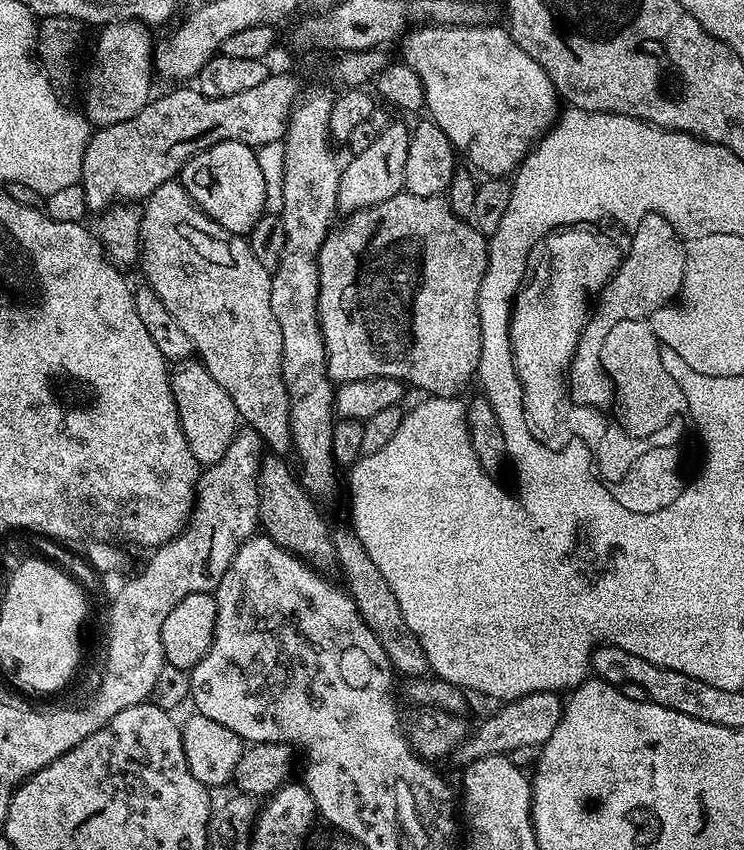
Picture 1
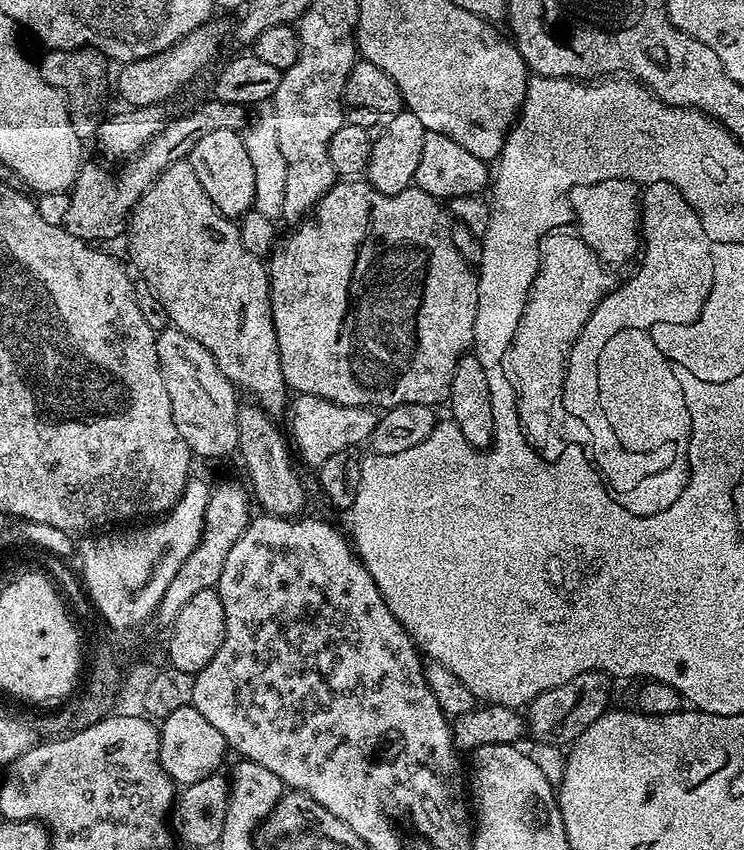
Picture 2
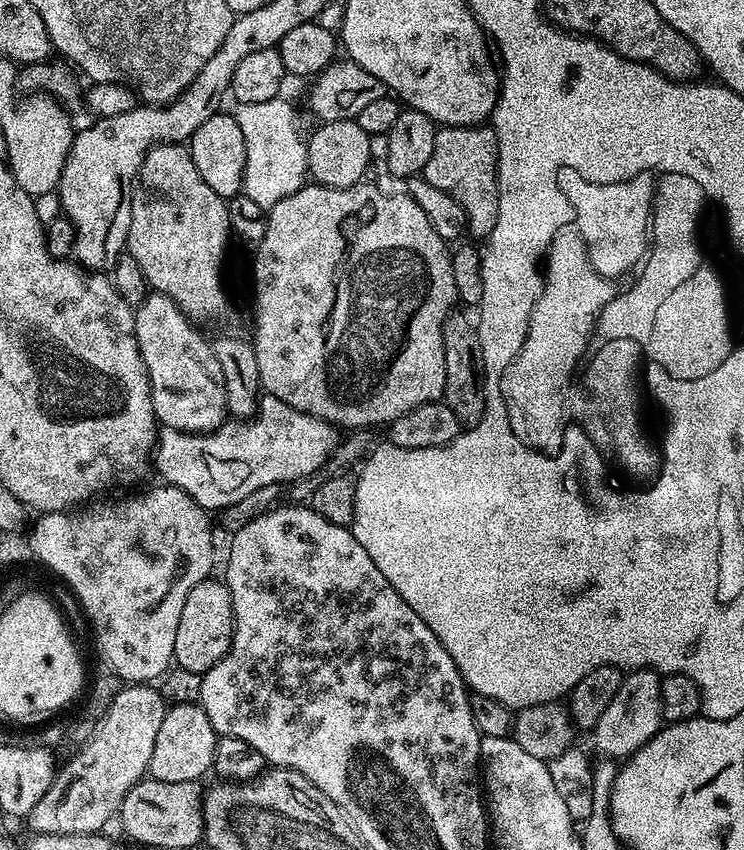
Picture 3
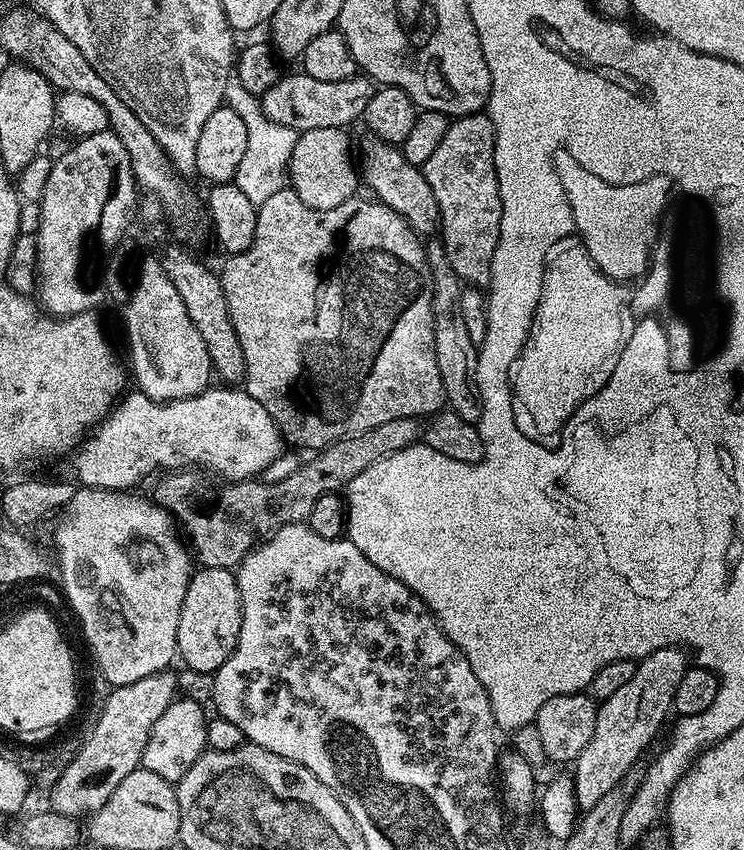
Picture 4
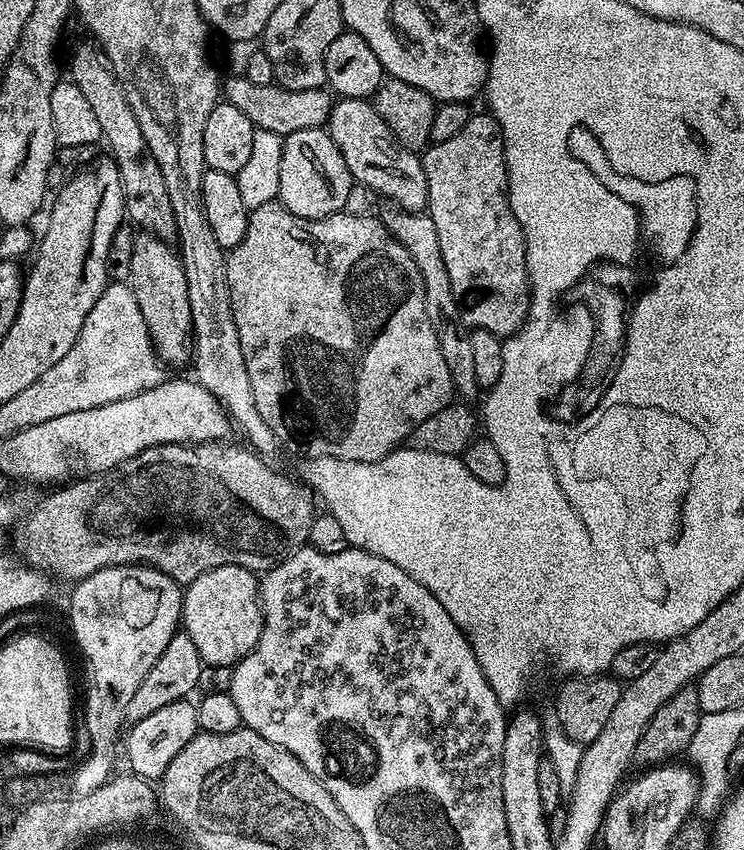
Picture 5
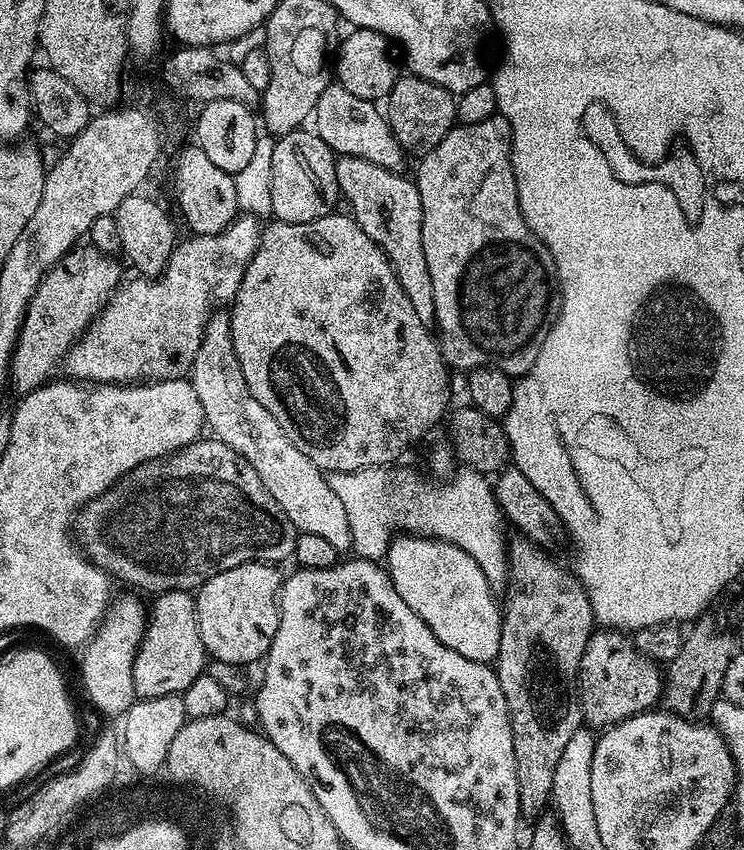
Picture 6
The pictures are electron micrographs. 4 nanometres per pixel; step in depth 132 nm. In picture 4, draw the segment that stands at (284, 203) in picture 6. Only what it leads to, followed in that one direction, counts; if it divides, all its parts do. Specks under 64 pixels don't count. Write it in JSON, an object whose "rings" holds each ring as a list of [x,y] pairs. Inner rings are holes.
{"rings":[[[327,128],[326,130],[306,130],[297,135],[293,153],[290,154],[287,183],[314,210],[334,210],[334,206],[342,206],[342,202],[353,199],[357,195],[358,164],[352,161],[352,144],[348,141],[349,133],[342,128]]]}

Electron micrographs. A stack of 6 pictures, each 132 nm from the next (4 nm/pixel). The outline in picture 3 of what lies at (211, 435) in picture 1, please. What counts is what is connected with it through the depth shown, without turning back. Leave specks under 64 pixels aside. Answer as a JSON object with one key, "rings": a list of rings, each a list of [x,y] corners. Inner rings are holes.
{"rings":[[[153,291],[135,309],[136,337],[138,350],[144,359],[144,365],[150,378],[150,390],[154,402],[156,419],[164,428],[174,428],[179,432],[212,432],[224,423],[229,415],[226,406],[226,386],[222,378],[222,366],[218,366],[218,358],[214,358],[212,345],[200,337],[195,323],[189,320],[172,299],[163,293]]]}

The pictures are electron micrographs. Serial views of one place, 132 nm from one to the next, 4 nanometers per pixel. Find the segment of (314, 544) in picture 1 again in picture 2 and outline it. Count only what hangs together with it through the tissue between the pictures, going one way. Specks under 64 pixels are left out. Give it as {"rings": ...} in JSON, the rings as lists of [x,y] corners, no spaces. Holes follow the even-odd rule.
{"rings":[[[255,402],[240,404],[238,410],[238,446],[236,452],[244,463],[244,472],[248,475],[247,487],[253,501],[261,504],[263,511],[269,516],[287,516],[296,518],[301,515],[306,497],[306,484],[296,473],[292,465],[293,453],[290,451],[289,441],[280,433],[277,421],[268,413],[262,411]]]}

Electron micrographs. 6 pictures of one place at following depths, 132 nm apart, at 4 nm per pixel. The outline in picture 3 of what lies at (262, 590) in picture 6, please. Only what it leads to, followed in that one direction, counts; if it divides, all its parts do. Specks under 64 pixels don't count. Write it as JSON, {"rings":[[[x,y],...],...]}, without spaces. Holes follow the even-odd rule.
{"rings":[[[209,578],[198,582],[186,603],[182,605],[182,618],[178,618],[178,634],[174,634],[173,661],[186,670],[198,673],[210,671],[222,657],[232,649],[234,610],[228,585],[220,578]]]}

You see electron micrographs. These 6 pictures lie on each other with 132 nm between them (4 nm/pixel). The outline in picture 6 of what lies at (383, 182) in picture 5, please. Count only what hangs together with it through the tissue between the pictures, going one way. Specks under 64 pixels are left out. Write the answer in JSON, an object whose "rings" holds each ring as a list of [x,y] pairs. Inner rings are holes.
{"rings":[[[330,82],[318,98],[318,106],[314,113],[314,131],[322,138],[322,142],[326,142],[326,146],[330,146],[330,150],[335,152],[337,157],[366,158],[366,162],[374,162],[374,166],[403,173],[406,153],[394,138],[385,113],[381,109],[379,112],[376,108],[379,107],[373,101],[357,98],[340,83]]]}

